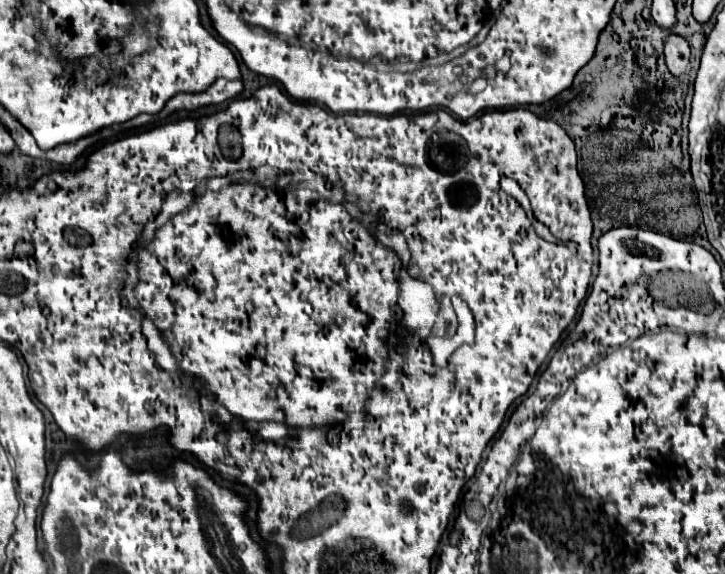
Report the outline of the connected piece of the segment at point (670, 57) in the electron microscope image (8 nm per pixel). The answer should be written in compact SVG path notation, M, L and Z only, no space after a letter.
M669 34L667 42L665 42L665 62L669 72L675 78L683 78L689 66L689 44L677 36L677 34Z

